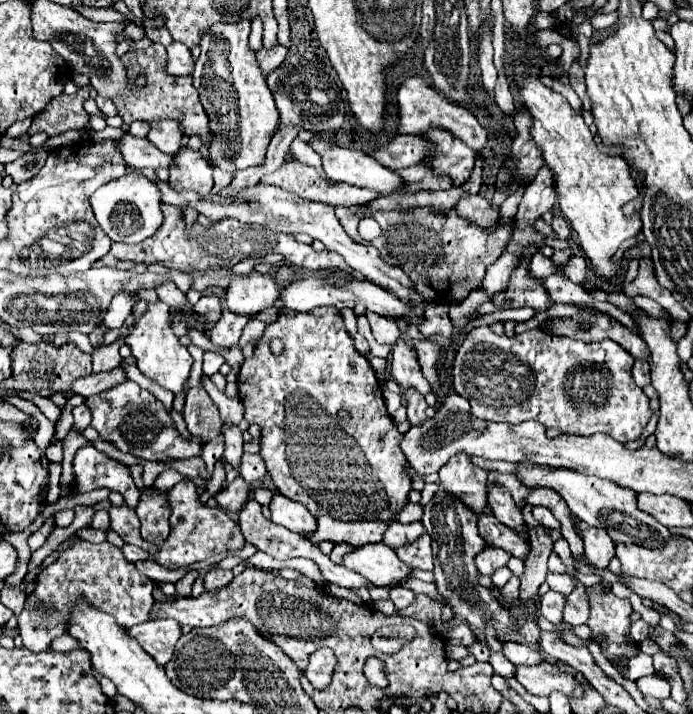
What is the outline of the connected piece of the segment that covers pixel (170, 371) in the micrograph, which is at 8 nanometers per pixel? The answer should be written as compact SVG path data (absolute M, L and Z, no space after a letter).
M156 302L156 304L150 304L148 310L140 318L130 316L120 330L108 330L104 334L102 344L110 344L122 334L126 336L126 344L132 348L132 356L136 358L138 370L146 378L150 378L158 386L170 390L172 394L186 394L188 392L186 384L188 384L188 378L190 378L192 356L186 350L186 346L182 346L178 342L178 338L174 336L174 332L170 330L170 308L168 308L168 304Z

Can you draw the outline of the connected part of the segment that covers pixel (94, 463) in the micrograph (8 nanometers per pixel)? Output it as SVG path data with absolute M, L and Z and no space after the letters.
M84 446L74 456L74 486L72 494L82 494L96 488L110 488L123 495L125 503L135 508L141 490L133 482L130 466L108 458L94 446Z

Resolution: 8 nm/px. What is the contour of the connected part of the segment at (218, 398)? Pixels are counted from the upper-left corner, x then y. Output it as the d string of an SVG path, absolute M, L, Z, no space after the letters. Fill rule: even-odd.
M204 376L202 380L204 389L218 406L220 416L223 422L231 425L238 425L240 418L244 417L244 405L239 397L229 398L219 391L209 377Z

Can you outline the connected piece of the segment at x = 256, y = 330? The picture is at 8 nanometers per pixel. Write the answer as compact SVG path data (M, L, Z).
M260 320L248 322L242 331L242 335L239 339L239 345L243 347L248 342L253 342L254 346L257 345L264 334L266 326L267 324Z

